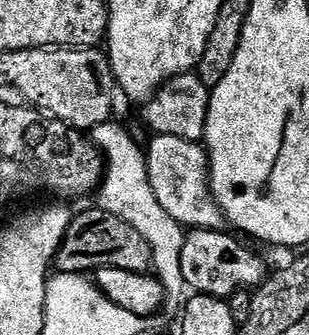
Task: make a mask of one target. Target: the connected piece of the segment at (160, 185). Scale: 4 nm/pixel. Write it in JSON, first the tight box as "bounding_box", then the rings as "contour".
{"bounding_box":[146,136,226,230],"contour":[[[179,136],[150,137],[146,164],[155,197],[163,209],[184,228],[219,230],[226,225],[225,213],[213,198],[209,187],[209,155],[201,142],[179,140]]]}

